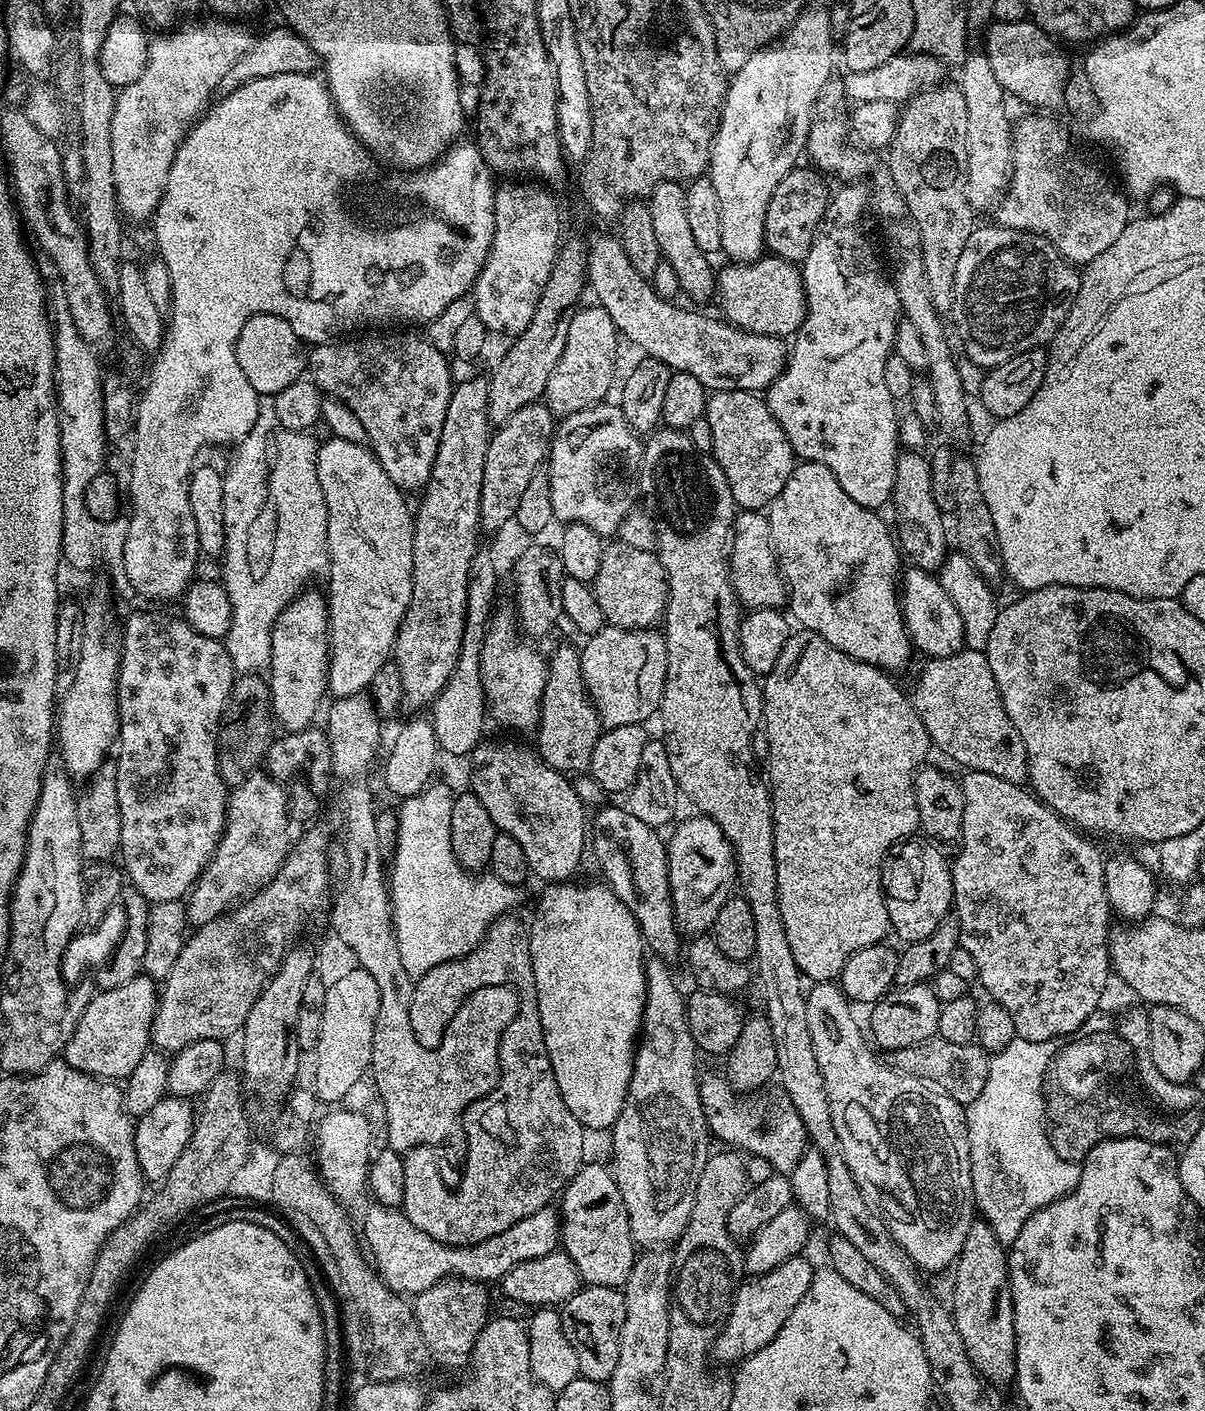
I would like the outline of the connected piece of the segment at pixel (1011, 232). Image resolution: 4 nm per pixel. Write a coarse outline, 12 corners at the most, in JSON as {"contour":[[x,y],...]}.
{"contour":[[973,227],[950,319],[980,370],[1044,348],[1080,272],[1044,236]]}

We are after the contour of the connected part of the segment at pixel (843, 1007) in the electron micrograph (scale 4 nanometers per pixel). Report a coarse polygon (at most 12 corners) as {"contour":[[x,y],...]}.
{"contour":[[806,1023],[846,1166],[925,1273],[974,1219],[965,1105],[860,1040]]}

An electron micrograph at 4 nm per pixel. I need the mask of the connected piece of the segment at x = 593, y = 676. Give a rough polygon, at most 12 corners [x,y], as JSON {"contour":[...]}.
{"contour":[[606,626],[579,649],[601,725],[644,724],[666,682],[666,642]]}

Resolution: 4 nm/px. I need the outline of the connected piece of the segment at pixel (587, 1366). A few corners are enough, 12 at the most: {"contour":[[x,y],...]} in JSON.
{"contour":[[581,1287],[559,1309],[585,1380],[611,1380],[626,1302]]}

